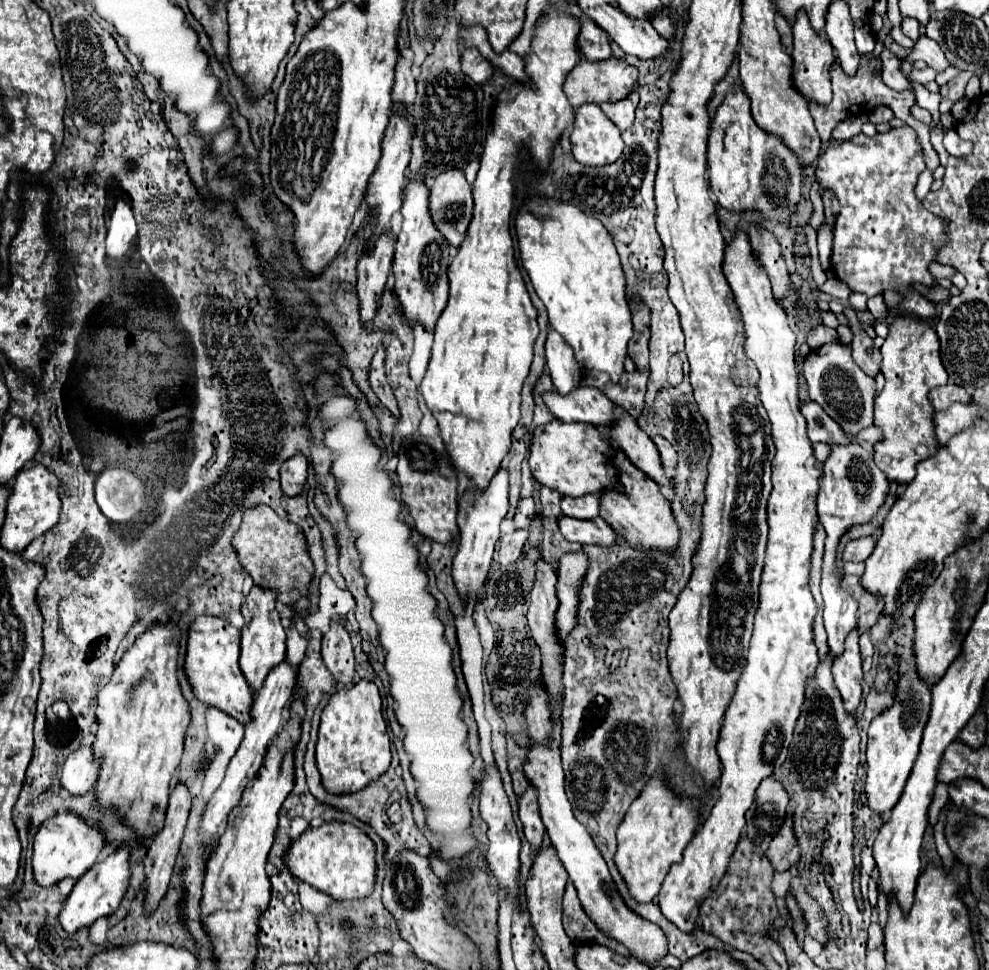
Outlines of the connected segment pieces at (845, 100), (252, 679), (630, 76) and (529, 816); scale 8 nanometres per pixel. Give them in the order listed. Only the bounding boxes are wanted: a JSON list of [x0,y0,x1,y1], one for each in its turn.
[[810,56,940,170],[240,586,286,696],[564,58,638,108],[518,790,544,856]]

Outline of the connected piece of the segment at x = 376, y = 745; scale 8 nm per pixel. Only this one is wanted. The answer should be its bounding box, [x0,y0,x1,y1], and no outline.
[316,680,390,796]

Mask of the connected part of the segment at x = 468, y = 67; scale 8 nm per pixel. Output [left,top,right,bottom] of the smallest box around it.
[462,48,494,84]

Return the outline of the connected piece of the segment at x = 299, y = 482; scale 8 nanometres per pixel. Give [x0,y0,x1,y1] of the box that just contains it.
[280,454,308,496]

